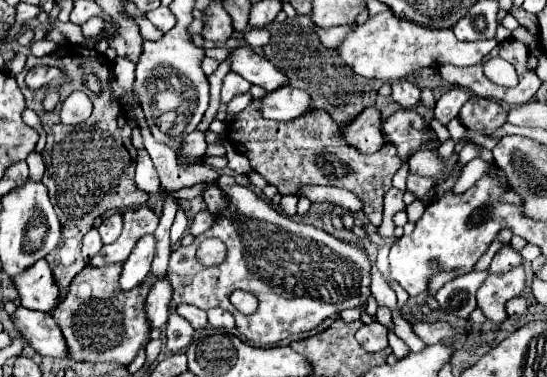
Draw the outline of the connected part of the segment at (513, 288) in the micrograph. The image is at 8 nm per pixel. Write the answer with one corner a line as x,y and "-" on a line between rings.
522,265
504,275
488,275
488,279
478,289
478,307
492,323
500,325
508,317
504,303
512,297
518,297
524,289
524,283
526,277

